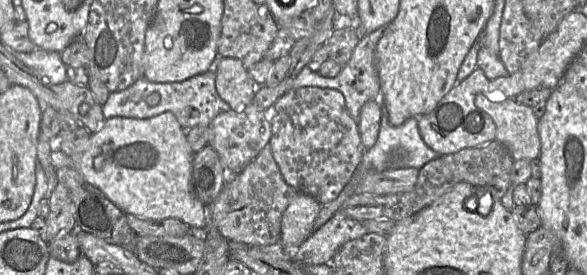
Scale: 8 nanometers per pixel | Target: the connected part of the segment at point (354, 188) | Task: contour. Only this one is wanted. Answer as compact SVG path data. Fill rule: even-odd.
M381 86L375 101L380 105L382 110L378 139L372 148L364 151L361 163L338 197L328 204L321 205L319 215L313 225L313 231L324 225L341 208L346 199L358 193L358 186L366 173L370 171L383 172L388 169L398 169L399 167L414 167L420 170L426 163L441 156L439 153L430 149L423 141L418 128L418 117L409 118L400 126L392 126L389 123Z

